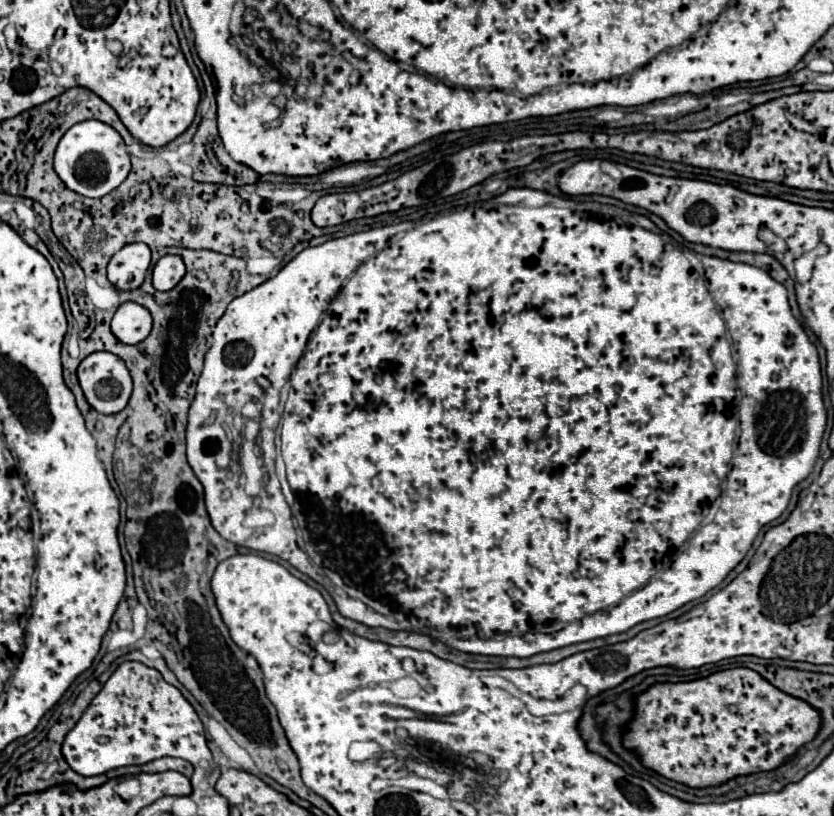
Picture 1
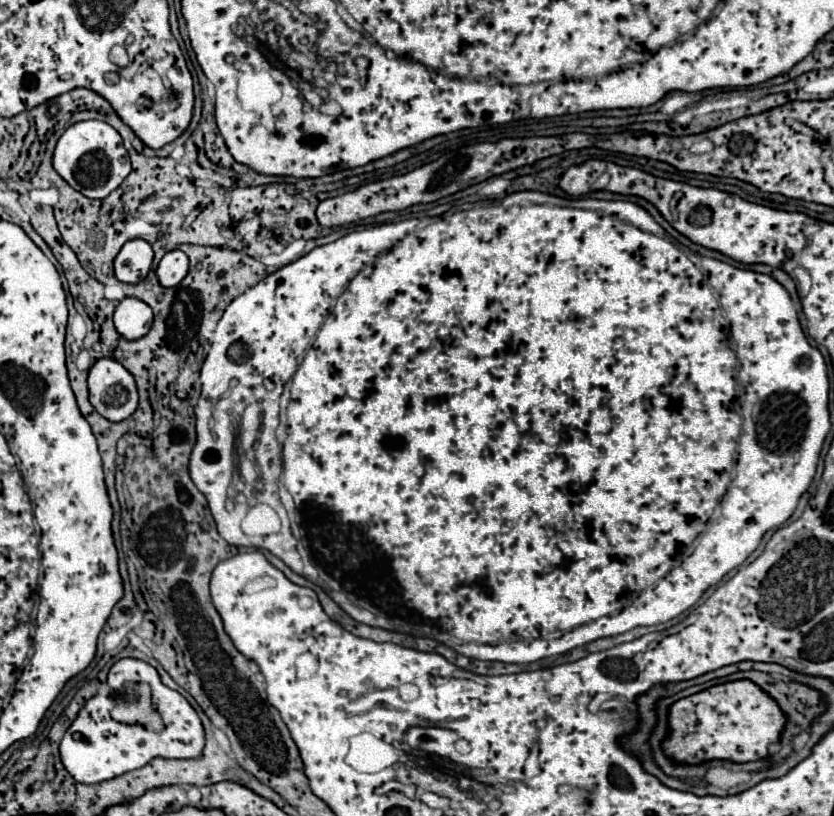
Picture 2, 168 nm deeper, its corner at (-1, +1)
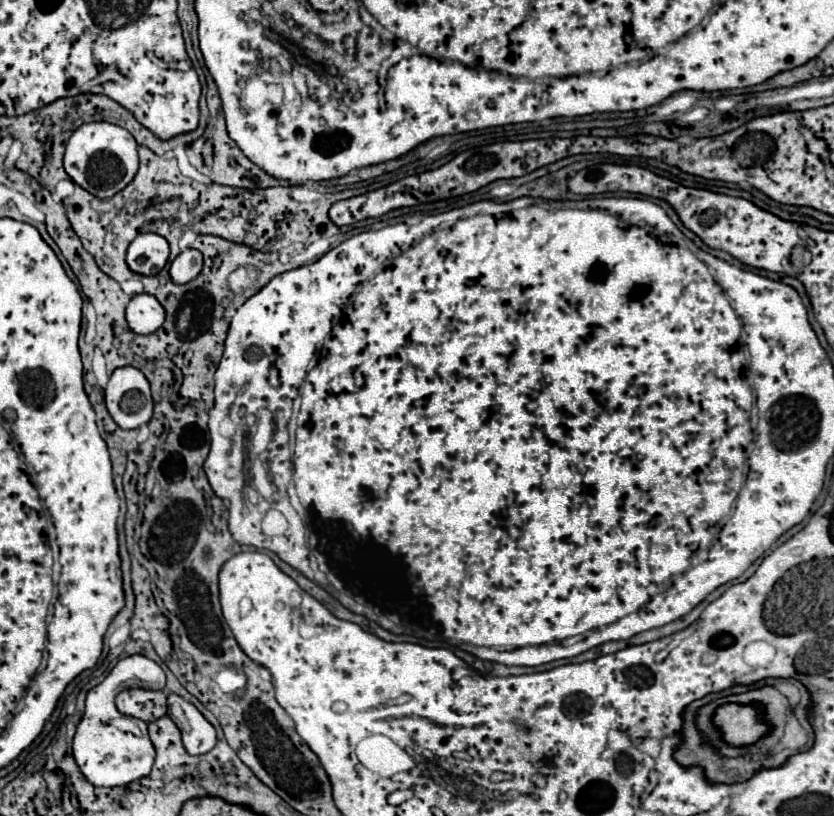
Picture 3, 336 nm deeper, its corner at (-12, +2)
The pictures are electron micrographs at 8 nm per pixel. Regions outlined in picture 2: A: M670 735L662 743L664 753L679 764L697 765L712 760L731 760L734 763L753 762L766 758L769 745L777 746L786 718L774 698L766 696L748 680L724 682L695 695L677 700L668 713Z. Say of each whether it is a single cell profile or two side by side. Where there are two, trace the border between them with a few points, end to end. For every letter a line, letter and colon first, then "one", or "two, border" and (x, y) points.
A: one

